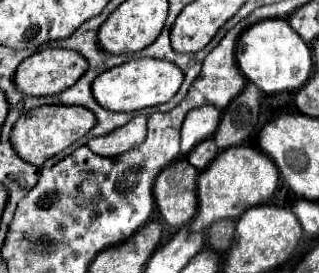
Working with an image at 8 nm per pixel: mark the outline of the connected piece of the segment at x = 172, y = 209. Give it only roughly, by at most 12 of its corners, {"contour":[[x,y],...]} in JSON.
{"contour":[[183,158],[155,180],[157,210],[173,228],[197,212],[197,174]]}

